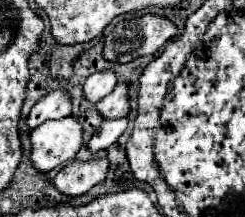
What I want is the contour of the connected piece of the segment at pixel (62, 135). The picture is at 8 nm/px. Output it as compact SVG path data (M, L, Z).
M67 116L63 120L49 120L29 134L31 162L41 174L67 164L75 158L83 144L83 126L77 118Z

